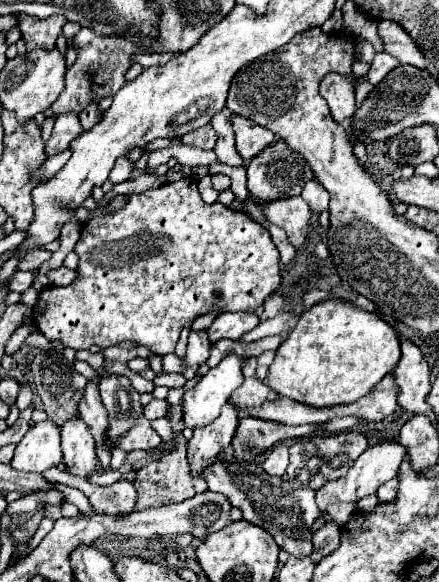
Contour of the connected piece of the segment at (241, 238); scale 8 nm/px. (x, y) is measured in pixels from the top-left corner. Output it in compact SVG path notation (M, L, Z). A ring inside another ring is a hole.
M185 178L185 180L177 180L177 182L167 182L155 190L147 190L147 192L141 192L141 194L131 194L125 208L115 212L115 214L109 214L105 218L91 218L83 230L81 230L81 238L75 246L75 252L79 256L79 268L77 268L77 278L73 284L69 286L63 286L63 288L57 288L57 286L51 286L51 288L45 288L41 294L39 294L39 300L35 304L35 322L39 326L39 330L49 338L49 340L61 340L65 346L73 348L73 350L89 350L91 346L99 346L101 350L109 348L109 346L115 346L123 340L131 340L131 342L137 342L141 346L147 346L151 352L163 356L163 354L169 354L169 352L175 352L175 346L177 346L177 340L179 340L179 334L183 330L183 326L191 324L195 318L199 316L205 316L209 312L255 312L257 306L261 306L269 294L273 294L281 282L281 274L279 274L279 250L277 246L273 244L269 232L255 224L245 212L237 212L237 210L231 210L219 202L215 204L205 204L199 190L197 190L197 180L193 178Z

